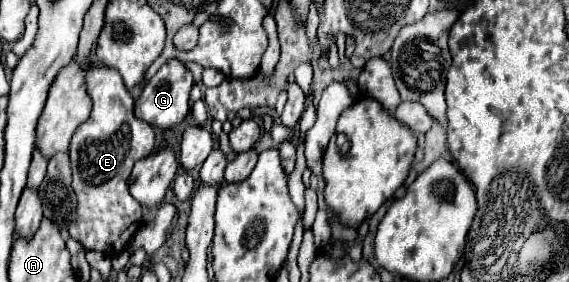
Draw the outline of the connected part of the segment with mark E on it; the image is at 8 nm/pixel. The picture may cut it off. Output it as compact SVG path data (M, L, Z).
M94 67L86 73L86 91L92 99L90 119L80 125L70 141L70 167L72 167L72 189L78 199L78 219L70 227L70 235L84 245L86 251L100 251L104 255L120 255L124 247L130 243L132 235L138 231L142 223L142 207L128 193L128 175L134 163L154 147L154 131L144 121L134 117L134 99L126 91L122 77L116 69L110 67Z

